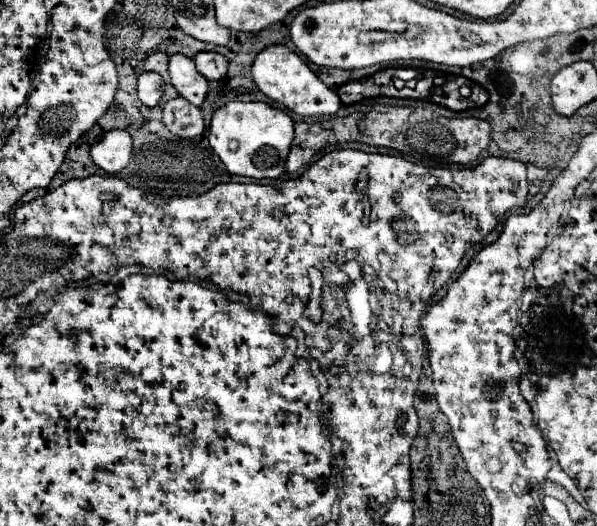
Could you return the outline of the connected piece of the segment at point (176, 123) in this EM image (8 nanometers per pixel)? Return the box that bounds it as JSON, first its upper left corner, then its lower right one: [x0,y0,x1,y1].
[164,96,204,138]

